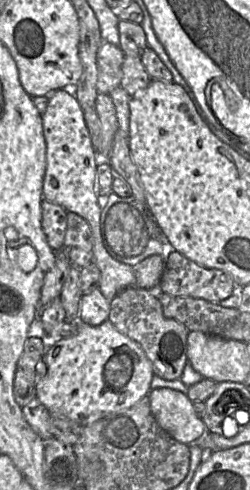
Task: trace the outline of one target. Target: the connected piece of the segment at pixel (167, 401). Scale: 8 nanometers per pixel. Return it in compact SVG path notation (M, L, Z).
M155 388L148 397L157 424L175 440L192 444L207 432L186 394L171 388Z

